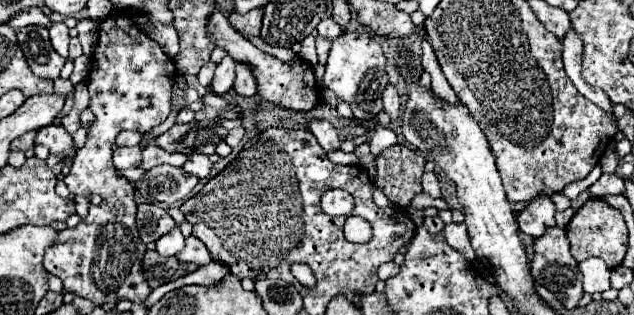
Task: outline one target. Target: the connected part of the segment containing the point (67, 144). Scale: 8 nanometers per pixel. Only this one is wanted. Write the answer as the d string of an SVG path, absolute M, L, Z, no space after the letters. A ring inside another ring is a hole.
M45 126L41 130L37 130L37 138L35 138L35 144L43 144L51 150L51 154L57 154L57 156L73 156L75 150L73 150L73 138L71 134L63 128L63 126Z

